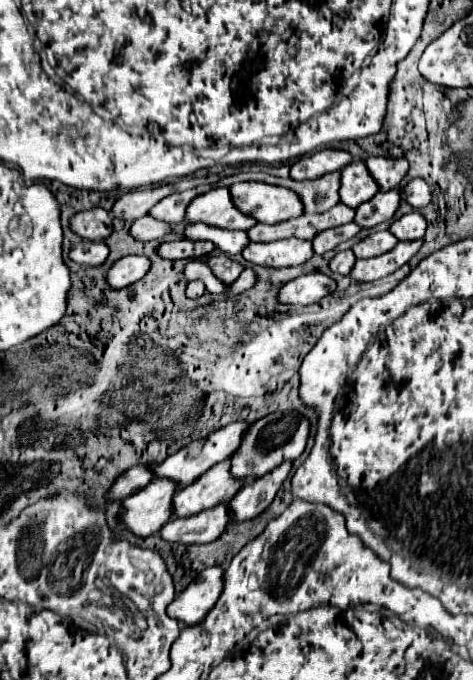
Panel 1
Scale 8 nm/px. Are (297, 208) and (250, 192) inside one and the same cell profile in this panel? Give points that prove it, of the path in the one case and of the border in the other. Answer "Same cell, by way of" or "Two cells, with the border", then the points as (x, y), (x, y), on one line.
Same cell, by way of (283, 196)

